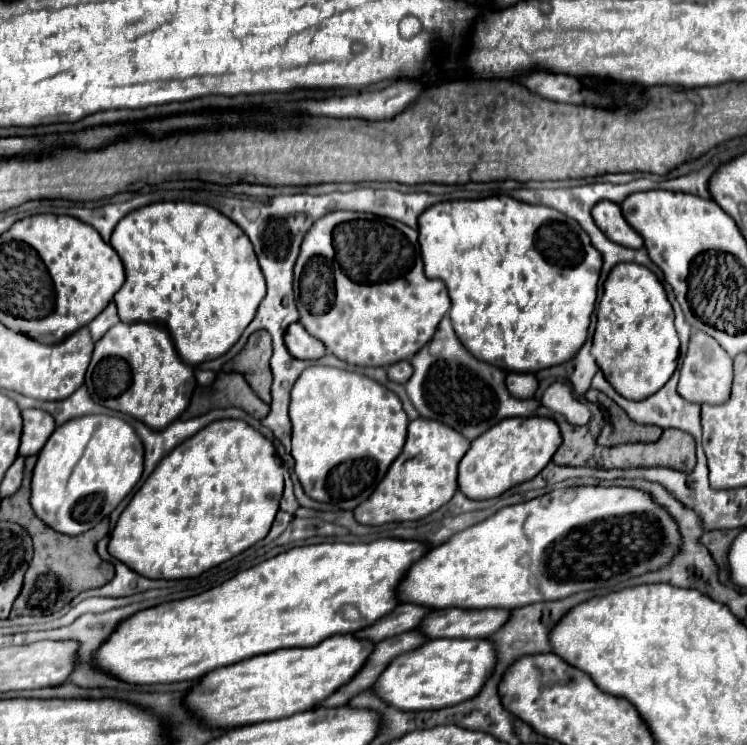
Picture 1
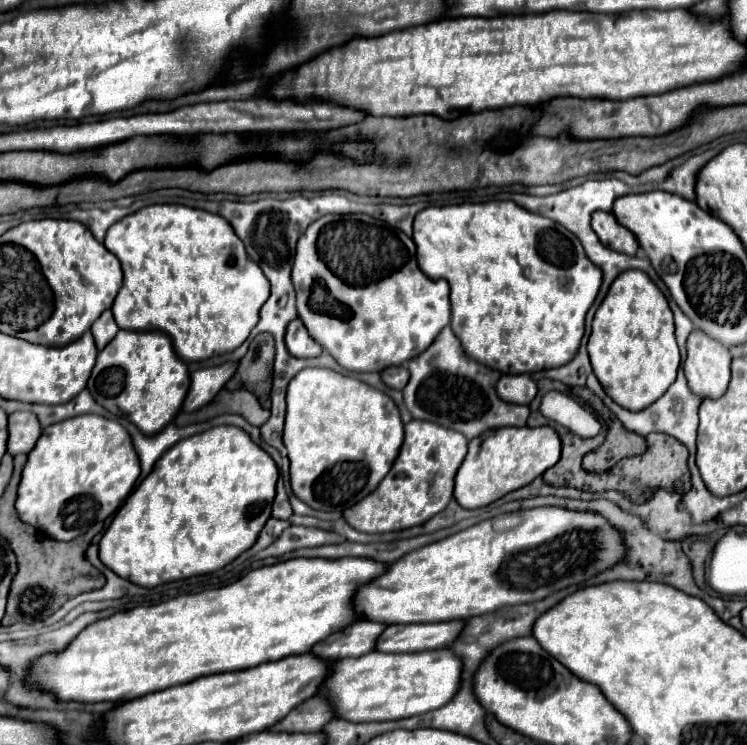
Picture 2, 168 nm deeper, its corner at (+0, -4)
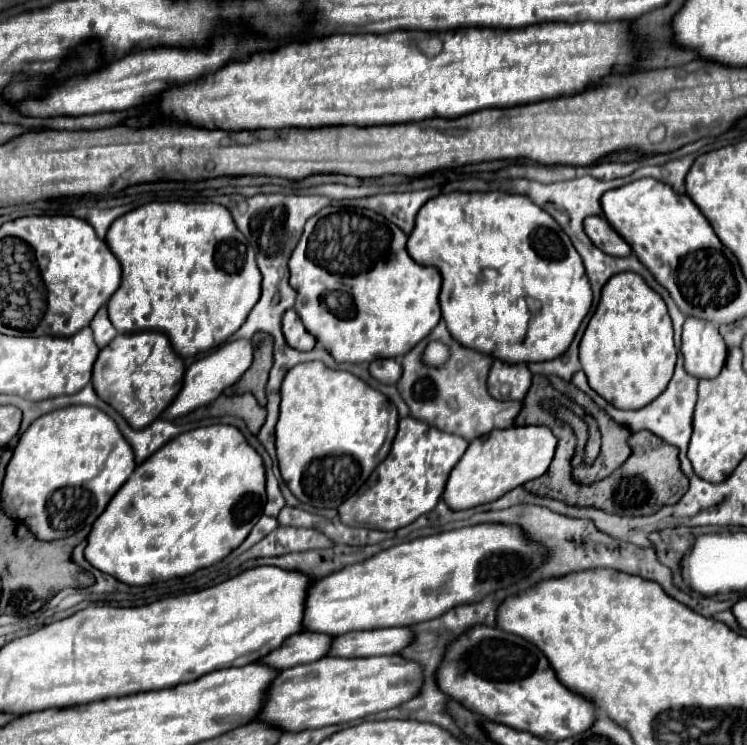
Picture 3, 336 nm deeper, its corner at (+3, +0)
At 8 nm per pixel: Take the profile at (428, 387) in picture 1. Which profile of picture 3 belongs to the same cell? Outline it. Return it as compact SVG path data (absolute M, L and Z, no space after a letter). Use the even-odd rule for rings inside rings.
M440 320L438 326L402 358L402 376L396 384L396 388L398 388L400 396L404 398L404 402L408 404L410 414L414 418L428 422L434 428L440 428L442 432L460 434L468 442L472 442L474 438L484 436L484 434L492 432L494 428L514 426L514 420L522 408L520 402L500 402L488 394L486 378L488 378L490 366L492 366L492 356L474 352L474 350L458 344L450 336L446 322ZM430 340L440 340L450 348L450 358L442 368L424 366L420 360L422 352Z

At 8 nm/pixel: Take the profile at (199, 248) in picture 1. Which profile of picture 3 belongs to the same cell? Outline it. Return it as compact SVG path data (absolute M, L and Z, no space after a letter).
M153 201L150 204L144 204L144 206L136 208L136 210L126 212L124 216L120 216L118 220L112 222L112 228L108 230L108 236L106 236L106 244L110 246L110 250L114 252L114 256L118 258L118 262L122 266L122 284L120 284L120 288L114 292L114 296L108 302L108 316L110 316L112 324L114 324L114 328L118 332L142 332L142 330L164 332L172 340L172 346L176 348L176 354L182 356L182 358L194 356L198 352L208 352L208 350L218 348L220 344L224 344L244 324L244 320L248 318L250 310L260 300L262 276L260 276L260 270L256 266L256 252L248 244L244 234L236 228L230 212L222 204L214 204L214 202L190 202L190 204L184 204L181 201Z

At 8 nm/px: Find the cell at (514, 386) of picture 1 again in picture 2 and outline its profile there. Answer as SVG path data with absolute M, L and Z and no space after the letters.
M503 374L497 382L497 394L505 402L515 404L531 404L537 394L537 384L531 380L529 374L523 376L507 376Z

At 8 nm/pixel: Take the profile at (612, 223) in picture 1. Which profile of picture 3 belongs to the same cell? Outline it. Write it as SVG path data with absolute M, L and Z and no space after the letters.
M588 216L584 220L584 232L608 256L628 256L632 250L622 240L622 236L602 218L602 216Z

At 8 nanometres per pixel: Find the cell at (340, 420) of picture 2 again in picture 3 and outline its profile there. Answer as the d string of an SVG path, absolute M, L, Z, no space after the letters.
M302 362L294 366L282 382L280 420L275 427L276 454L282 480L304 504L316 508L338 508L354 496L370 472L388 456L398 428L396 406L378 390L344 370L330 370L322 362Z

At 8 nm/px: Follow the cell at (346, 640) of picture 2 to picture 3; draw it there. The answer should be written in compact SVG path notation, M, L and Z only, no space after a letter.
M296 634L288 636L280 648L260 658L258 664L272 664L272 668L292 668L296 664L308 664L320 660L330 648L332 636L326 634Z

